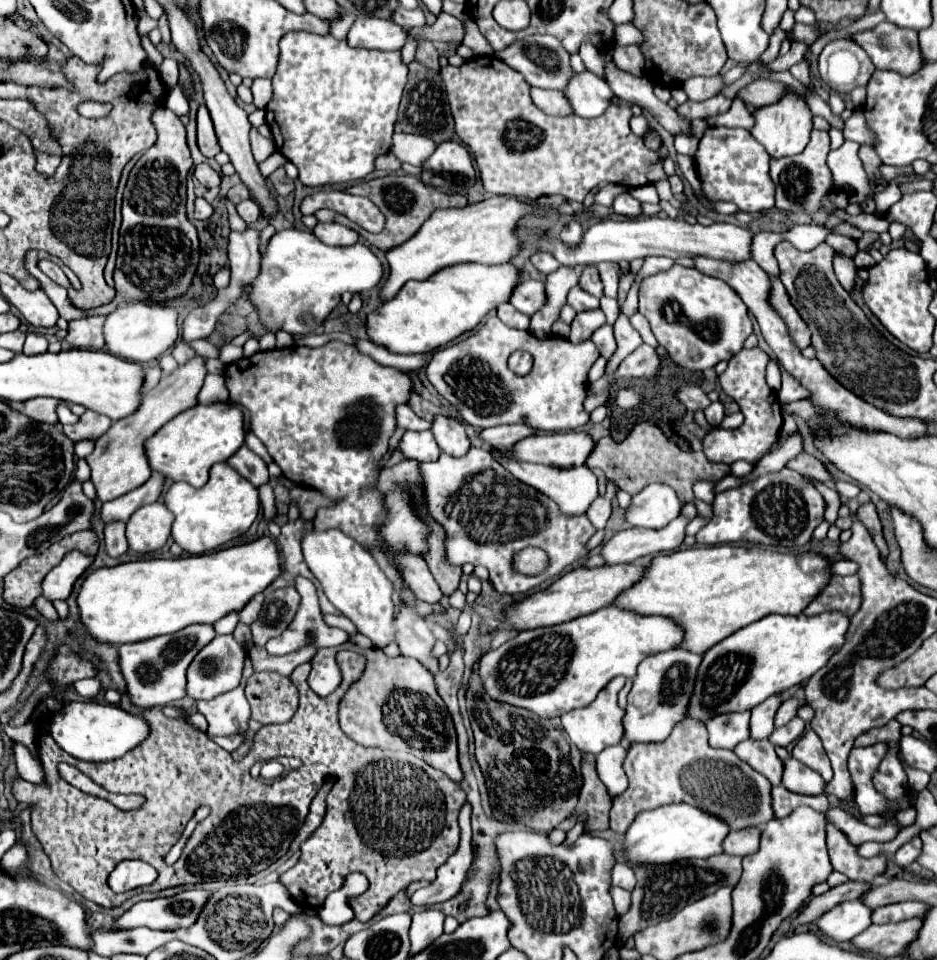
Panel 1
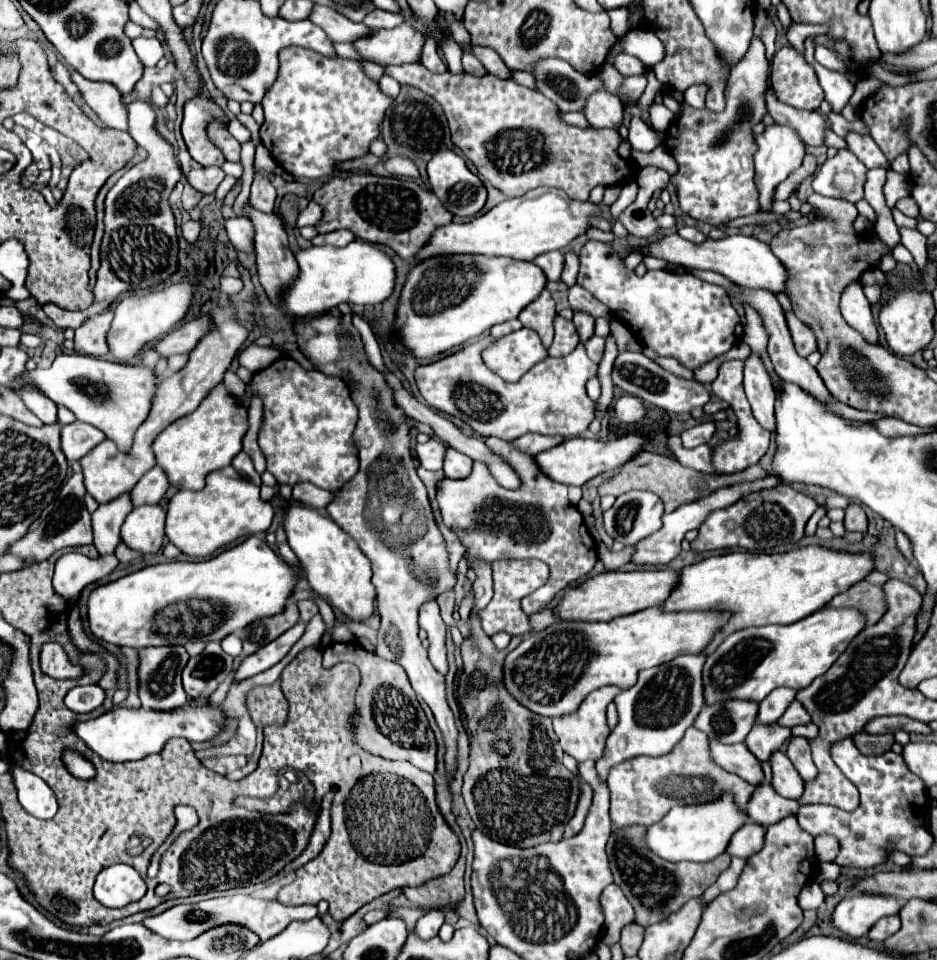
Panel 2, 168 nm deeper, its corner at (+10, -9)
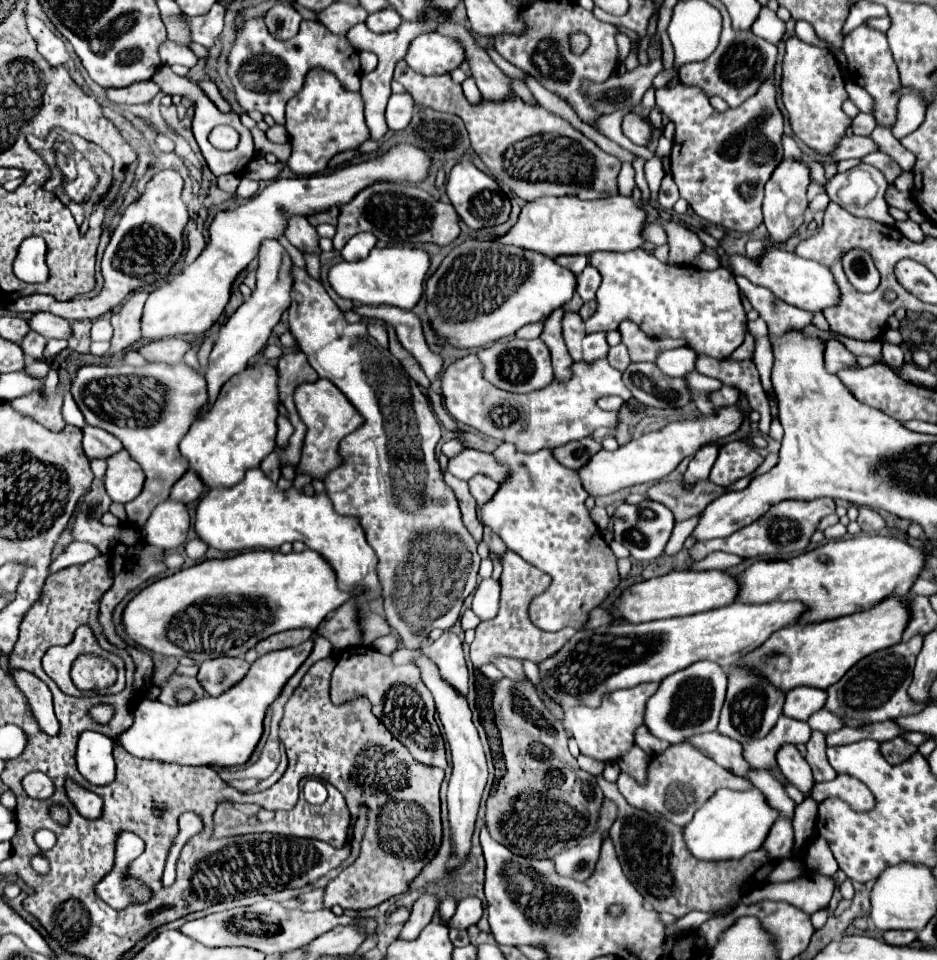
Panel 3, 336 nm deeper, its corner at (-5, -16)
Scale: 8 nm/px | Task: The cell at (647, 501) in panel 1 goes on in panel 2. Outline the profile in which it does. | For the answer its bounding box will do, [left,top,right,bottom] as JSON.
[603,491,663,545]

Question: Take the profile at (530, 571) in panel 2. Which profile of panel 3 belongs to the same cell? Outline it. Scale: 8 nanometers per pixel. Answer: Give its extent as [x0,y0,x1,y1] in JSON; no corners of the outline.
[470,550,576,666]

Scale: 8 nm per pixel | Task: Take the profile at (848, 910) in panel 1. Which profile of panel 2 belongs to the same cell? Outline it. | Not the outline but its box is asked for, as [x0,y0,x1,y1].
[833,895,903,939]

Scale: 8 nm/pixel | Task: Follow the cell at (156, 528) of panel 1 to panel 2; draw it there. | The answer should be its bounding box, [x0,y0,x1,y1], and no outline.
[121,505,165,553]

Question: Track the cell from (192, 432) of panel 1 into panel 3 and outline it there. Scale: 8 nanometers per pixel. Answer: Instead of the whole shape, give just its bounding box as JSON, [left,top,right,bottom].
[180,364,278,490]

